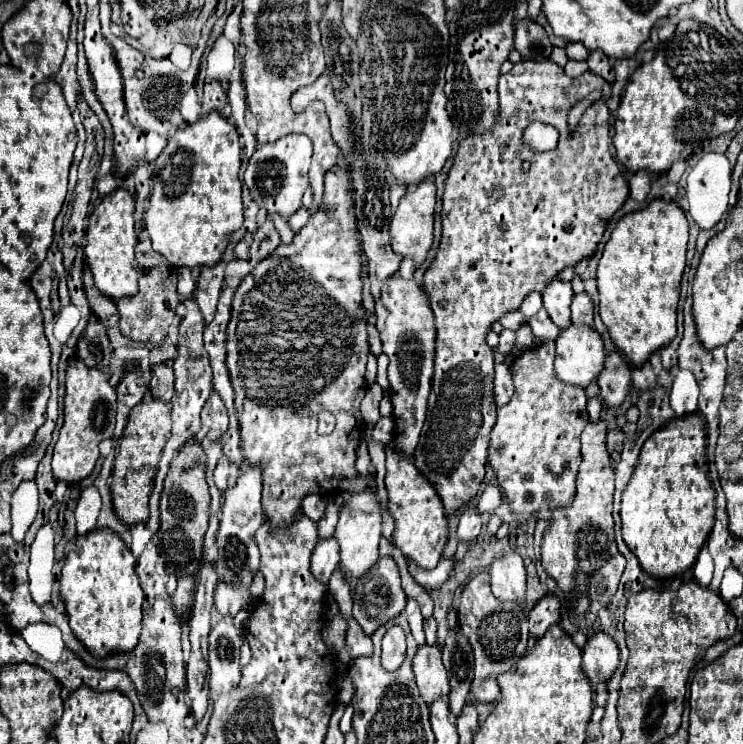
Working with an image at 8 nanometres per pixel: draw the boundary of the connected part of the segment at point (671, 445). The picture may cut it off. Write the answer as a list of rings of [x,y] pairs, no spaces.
[[[685,414],[683,418],[673,418],[647,438],[639,454],[635,472],[623,492],[621,500],[621,520],[623,520],[623,540],[629,550],[639,558],[641,568],[655,578],[669,578],[693,566],[699,550],[709,538],[713,518],[715,518],[715,490],[707,480],[707,454],[705,454],[705,420],[695,414]]]

